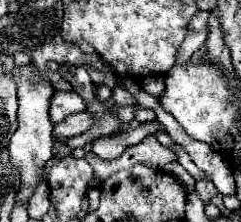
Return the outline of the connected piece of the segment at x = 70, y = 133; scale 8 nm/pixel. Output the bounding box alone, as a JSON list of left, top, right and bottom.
[54,111,92,141]

